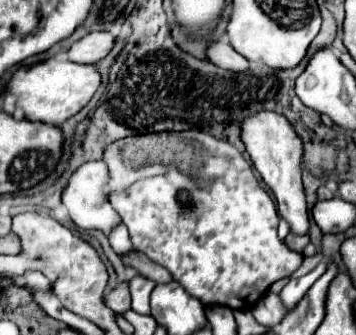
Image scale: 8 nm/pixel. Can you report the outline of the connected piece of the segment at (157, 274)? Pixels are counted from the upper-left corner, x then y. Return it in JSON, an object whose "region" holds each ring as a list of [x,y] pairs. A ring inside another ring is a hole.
{"region":[[[137,252],[137,258],[123,258],[123,262],[133,266],[135,270],[139,270],[141,276],[153,280],[155,284],[169,284],[169,282],[173,282],[173,276],[169,274],[169,270],[165,270],[163,266],[151,262],[149,258],[145,258],[145,254]]]}

